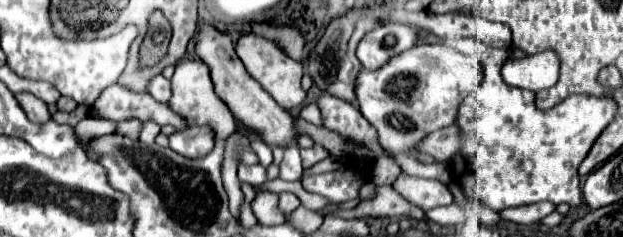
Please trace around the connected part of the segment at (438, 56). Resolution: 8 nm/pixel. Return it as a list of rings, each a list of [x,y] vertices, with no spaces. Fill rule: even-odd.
[[[419,44],[417,48],[395,56],[379,70],[361,70],[357,78],[357,102],[361,114],[379,134],[379,144],[391,152],[401,170],[409,176],[431,178],[431,166],[421,164],[413,152],[423,136],[451,126],[457,120],[455,110],[481,82],[481,62],[455,52],[445,44]]]

